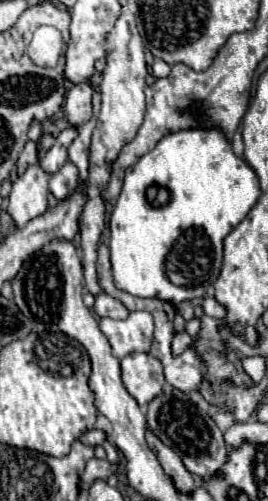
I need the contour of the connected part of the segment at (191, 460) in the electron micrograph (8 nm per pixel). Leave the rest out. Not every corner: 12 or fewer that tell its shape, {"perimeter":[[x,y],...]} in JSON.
{"perimeter":[[182,391],[150,401],[148,427],[192,475],[218,475],[228,449]]}

